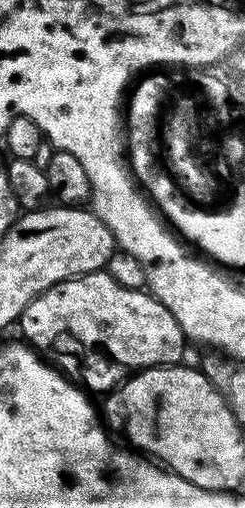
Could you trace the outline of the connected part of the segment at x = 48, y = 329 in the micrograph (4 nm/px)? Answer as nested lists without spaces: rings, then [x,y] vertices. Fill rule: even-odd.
[[[93,270],[91,274],[64,278],[40,291],[21,311],[18,327],[24,333],[23,341],[56,369],[79,380],[85,387],[94,386],[107,391],[117,385],[116,362],[122,358],[122,346],[130,336],[144,334],[140,330],[144,324],[124,324],[124,320],[150,320],[152,316],[148,314],[162,314],[163,306],[165,303],[153,298],[151,293],[124,288],[104,270]],[[118,314],[142,316],[118,318]]]

